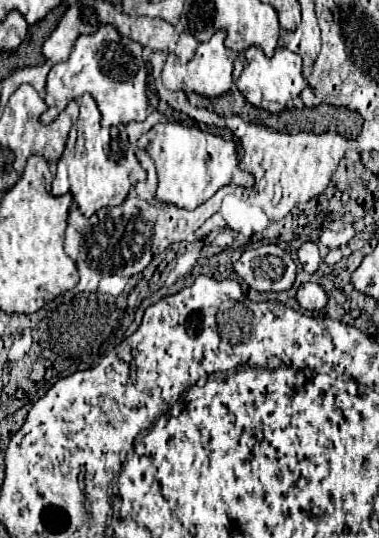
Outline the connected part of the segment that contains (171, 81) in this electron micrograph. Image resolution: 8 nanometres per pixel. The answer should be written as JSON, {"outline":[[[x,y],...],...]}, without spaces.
{"outline":[[[217,31],[207,43],[201,43],[197,49],[197,55],[189,61],[189,63],[179,63],[175,61],[175,55],[169,55],[163,67],[163,85],[171,91],[185,91],[185,93],[199,93],[203,97],[219,97],[223,93],[227,93],[233,85],[231,79],[231,71],[233,71],[233,63],[239,57],[239,53],[227,49],[223,45],[225,39],[225,31]]]}

